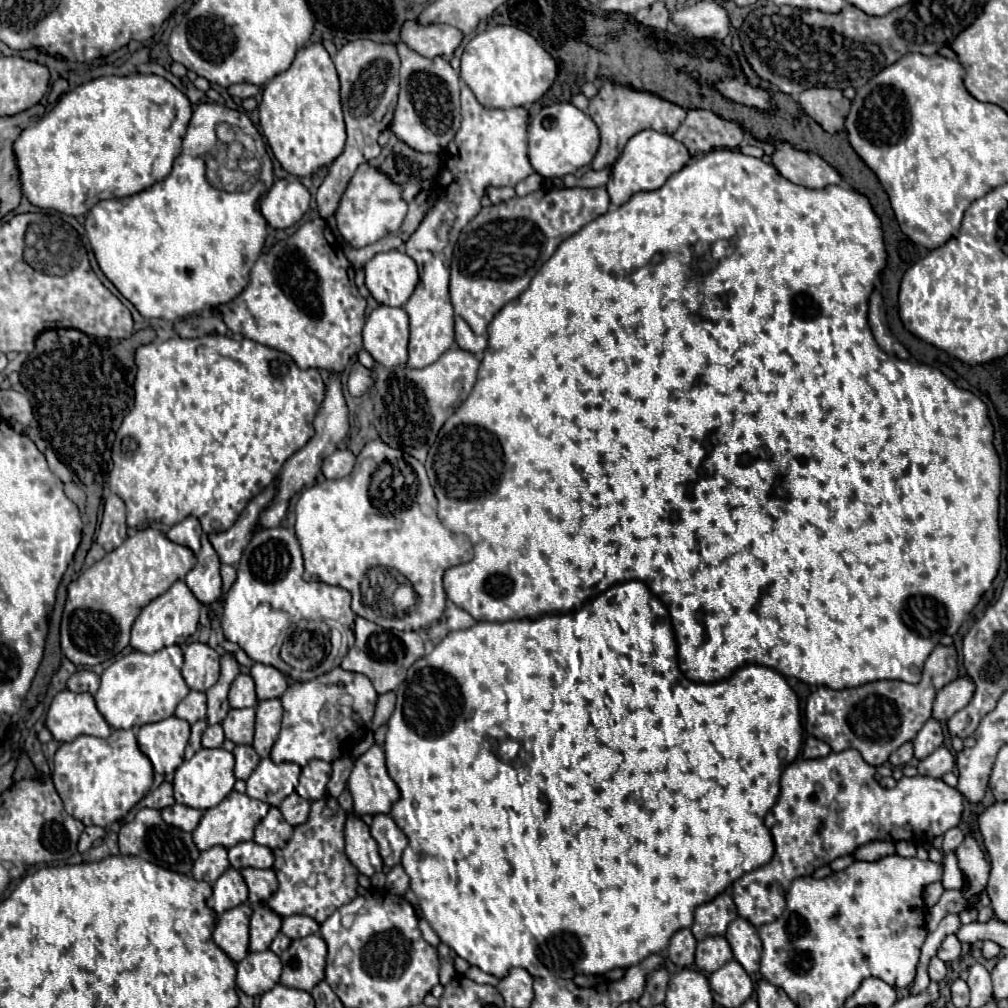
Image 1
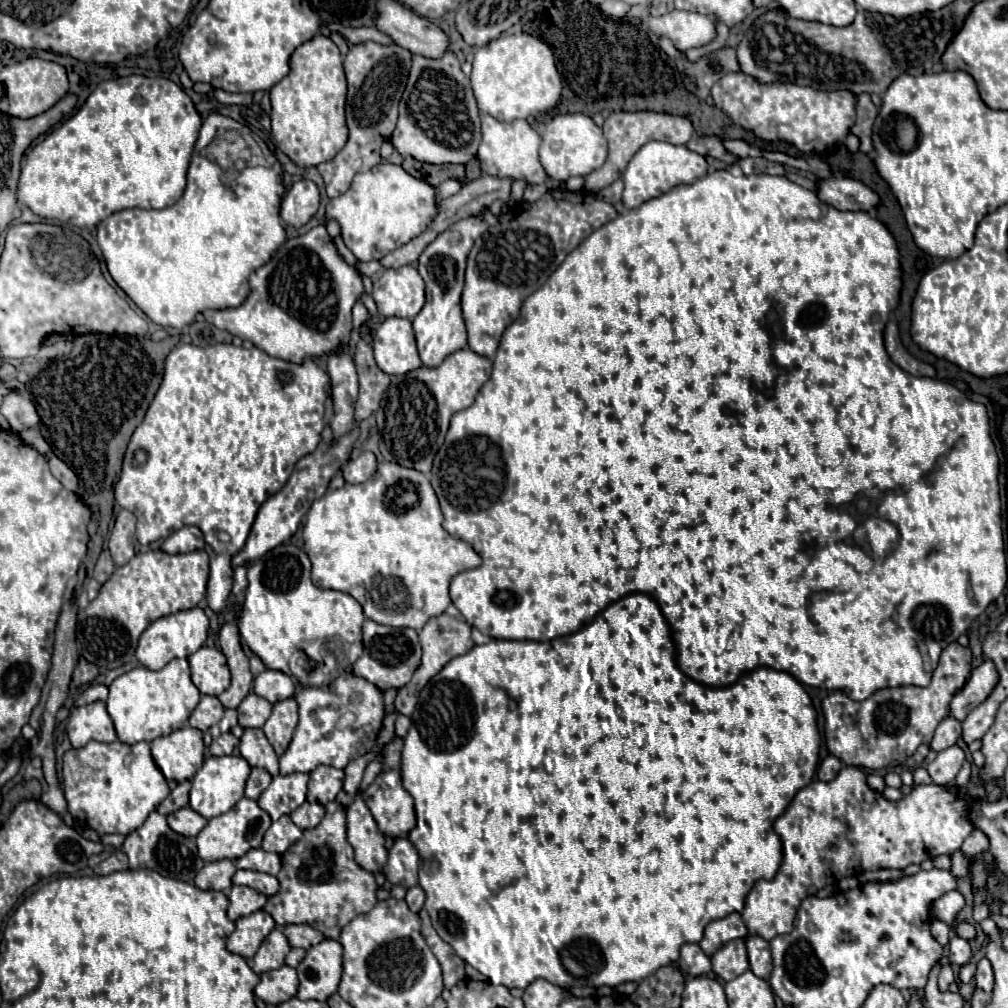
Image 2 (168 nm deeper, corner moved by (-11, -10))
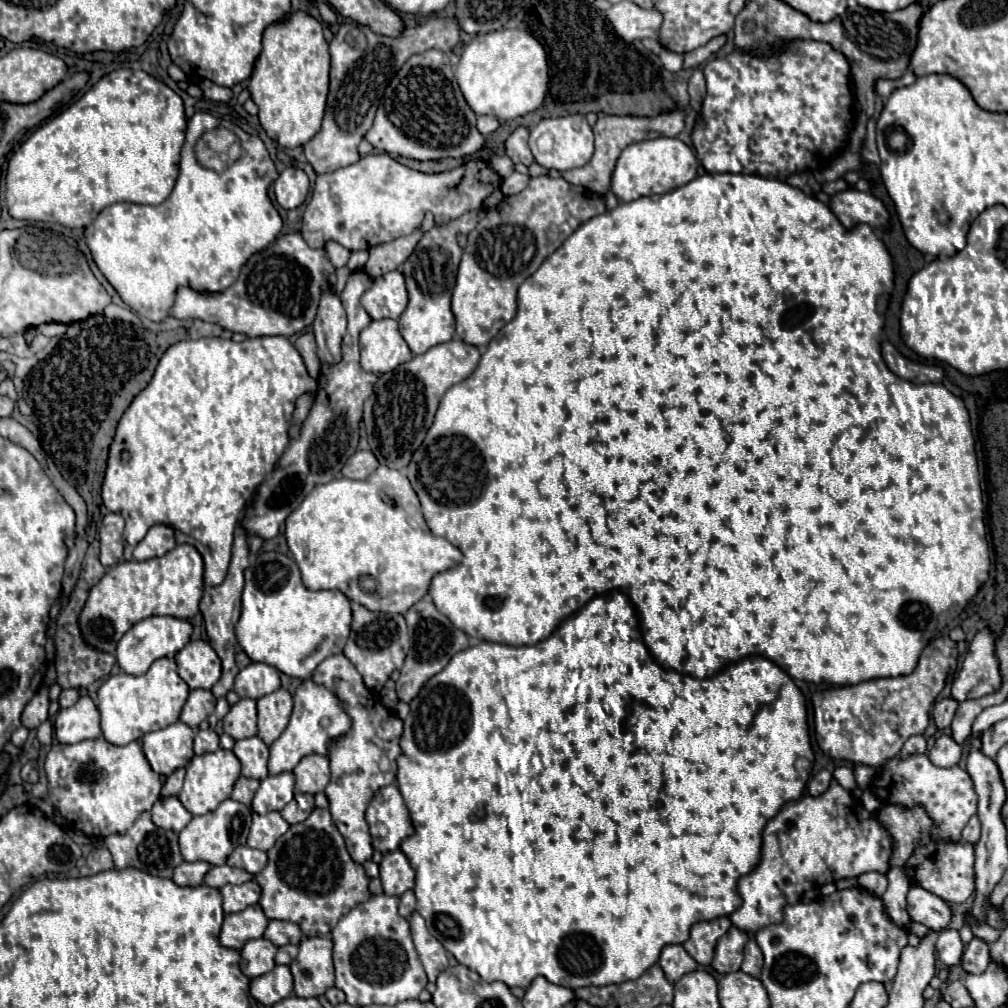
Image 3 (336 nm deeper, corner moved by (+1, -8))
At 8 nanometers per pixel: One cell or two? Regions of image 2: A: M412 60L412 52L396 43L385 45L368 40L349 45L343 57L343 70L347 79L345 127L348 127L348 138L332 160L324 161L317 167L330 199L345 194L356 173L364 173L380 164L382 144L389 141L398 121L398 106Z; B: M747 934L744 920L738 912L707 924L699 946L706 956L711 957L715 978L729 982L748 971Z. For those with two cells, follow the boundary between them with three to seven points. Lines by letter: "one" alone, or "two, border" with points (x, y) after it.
A: one
B: two, border (744, 938), (740, 937), (727, 941), (710, 956)

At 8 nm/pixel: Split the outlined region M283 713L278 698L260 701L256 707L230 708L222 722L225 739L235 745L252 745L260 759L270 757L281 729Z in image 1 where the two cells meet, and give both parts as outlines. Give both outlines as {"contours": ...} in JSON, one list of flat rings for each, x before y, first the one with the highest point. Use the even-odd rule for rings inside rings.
{"contours":[[[278,698,260,701,256,706,253,749,260,759,270,757,281,729,284,710]],[[256,707,230,708,222,722,225,739,231,740,235,745,252,745,255,722]]]}

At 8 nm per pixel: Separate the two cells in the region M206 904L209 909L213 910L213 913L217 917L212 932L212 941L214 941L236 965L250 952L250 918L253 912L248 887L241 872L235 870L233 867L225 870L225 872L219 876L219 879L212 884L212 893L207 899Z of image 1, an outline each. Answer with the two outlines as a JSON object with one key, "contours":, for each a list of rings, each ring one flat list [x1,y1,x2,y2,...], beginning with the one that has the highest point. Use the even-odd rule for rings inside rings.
{"contours":[[[230,867,212,884,212,893,206,904,216,917,235,906,250,902,248,887,239,870]],[[251,902,235,906,218,916,212,932,212,941,217,944,236,965,250,952]]]}

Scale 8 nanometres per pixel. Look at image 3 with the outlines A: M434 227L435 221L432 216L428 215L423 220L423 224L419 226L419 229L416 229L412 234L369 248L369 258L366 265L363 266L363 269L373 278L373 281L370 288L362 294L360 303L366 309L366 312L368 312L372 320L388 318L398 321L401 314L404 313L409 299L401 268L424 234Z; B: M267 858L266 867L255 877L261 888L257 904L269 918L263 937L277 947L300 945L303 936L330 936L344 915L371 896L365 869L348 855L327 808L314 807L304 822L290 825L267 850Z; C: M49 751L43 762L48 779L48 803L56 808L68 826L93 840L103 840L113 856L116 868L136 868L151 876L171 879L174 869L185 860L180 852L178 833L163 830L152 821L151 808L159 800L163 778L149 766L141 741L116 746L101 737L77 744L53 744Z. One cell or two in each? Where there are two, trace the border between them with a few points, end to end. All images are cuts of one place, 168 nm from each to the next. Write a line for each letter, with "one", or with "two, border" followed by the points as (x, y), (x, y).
A: two, border (400, 269), (392, 269), (373, 279)
B: two, border (269, 920), (273, 918), (293, 921), (304, 935)
C: two, border (150, 811), (144, 811), (124, 833), (110, 833), (102, 839)

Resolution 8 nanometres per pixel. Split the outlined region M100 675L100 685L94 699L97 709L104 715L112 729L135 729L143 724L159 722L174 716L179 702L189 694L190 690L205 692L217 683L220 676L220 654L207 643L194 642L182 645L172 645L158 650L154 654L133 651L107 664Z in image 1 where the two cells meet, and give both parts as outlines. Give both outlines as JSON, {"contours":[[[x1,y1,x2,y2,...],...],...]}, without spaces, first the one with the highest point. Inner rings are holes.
{"contours":[[[194,642,183,646,182,676,190,690,205,692,220,676,220,654,207,643]],[[174,644,154,654,133,651,112,660,100,675,100,685,94,694,97,709,112,729,135,729,174,716,179,702,190,692,182,676,183,663,183,646]]]}

